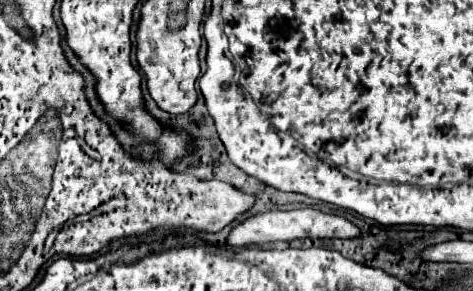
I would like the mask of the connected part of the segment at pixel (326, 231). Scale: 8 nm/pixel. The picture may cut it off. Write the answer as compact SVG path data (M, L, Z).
M304 207L304 209L296 209L296 211L268 211L262 215L248 217L230 231L228 243L232 247L250 247L250 245L268 243L268 241L292 241L292 239L304 239L304 237L312 237L312 239L334 239L334 237L336 239L358 239L360 229L344 217Z

